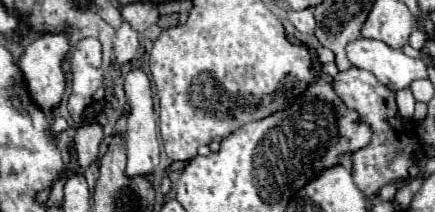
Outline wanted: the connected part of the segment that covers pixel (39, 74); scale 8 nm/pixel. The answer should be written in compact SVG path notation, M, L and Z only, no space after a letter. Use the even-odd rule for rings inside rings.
M58 31L58 33L44 33L40 37L36 37L24 51L24 55L16 61L18 69L22 71L24 83L28 85L28 93L32 93L32 101L36 101L36 105L40 105L40 109L44 109L44 113L50 113L62 99L64 93L64 73L62 73L62 59L68 53L70 45L68 45L68 37L66 33Z

